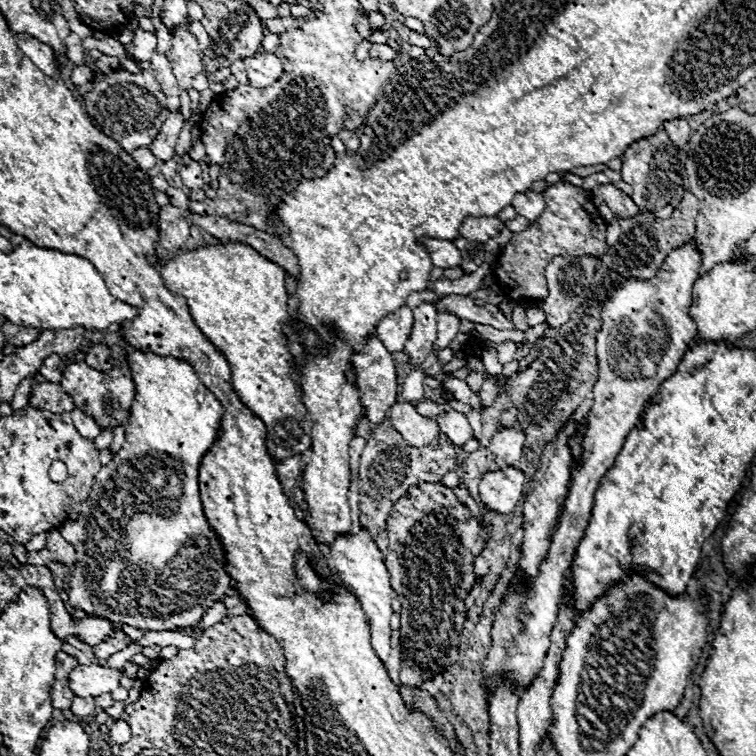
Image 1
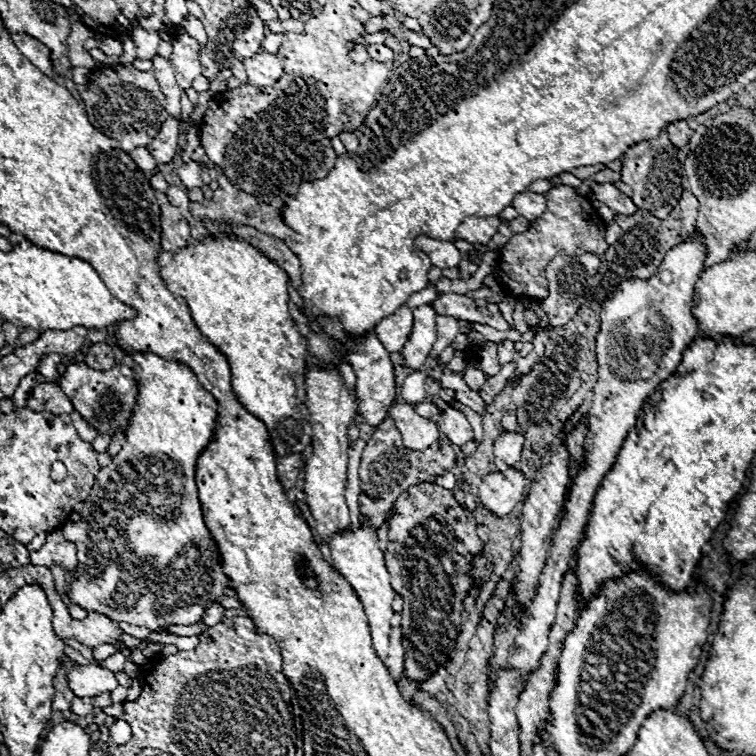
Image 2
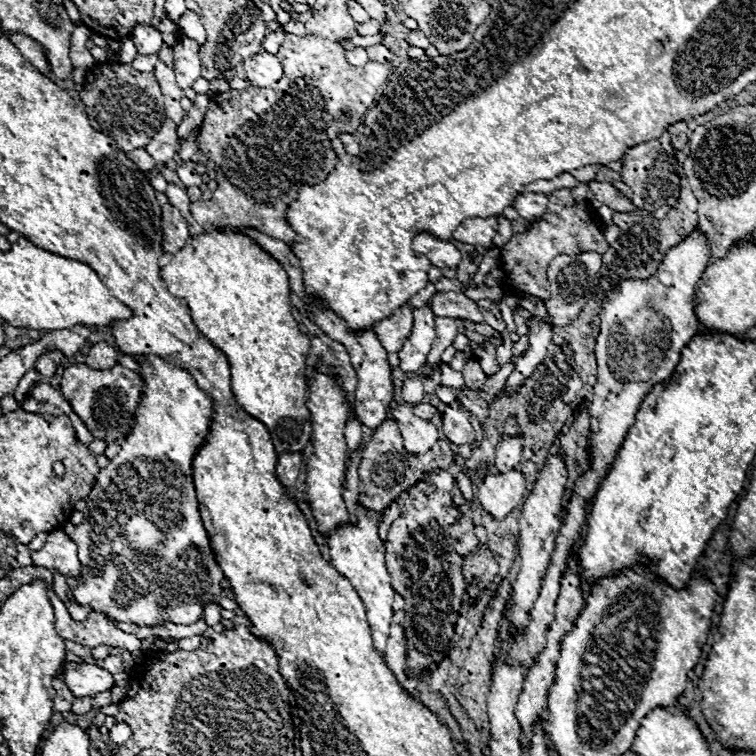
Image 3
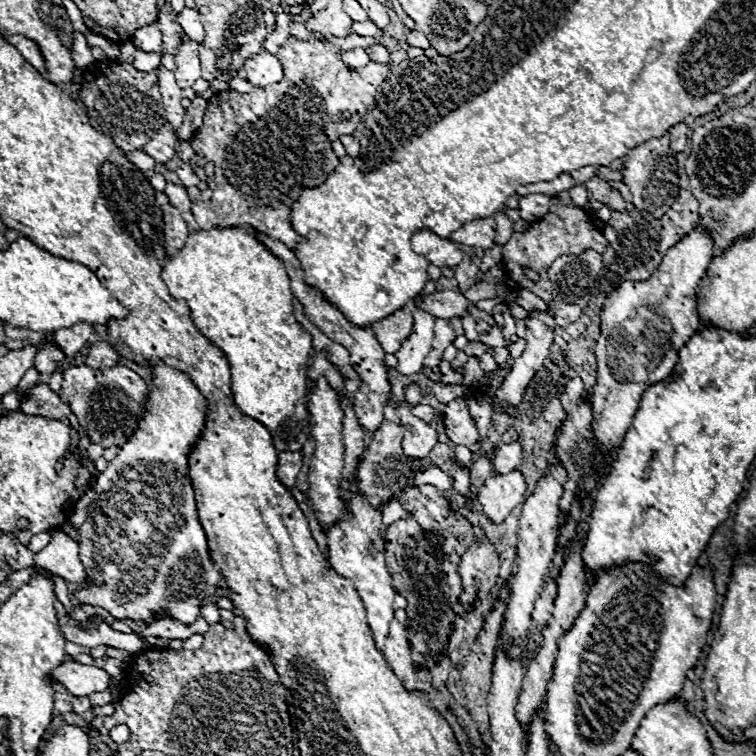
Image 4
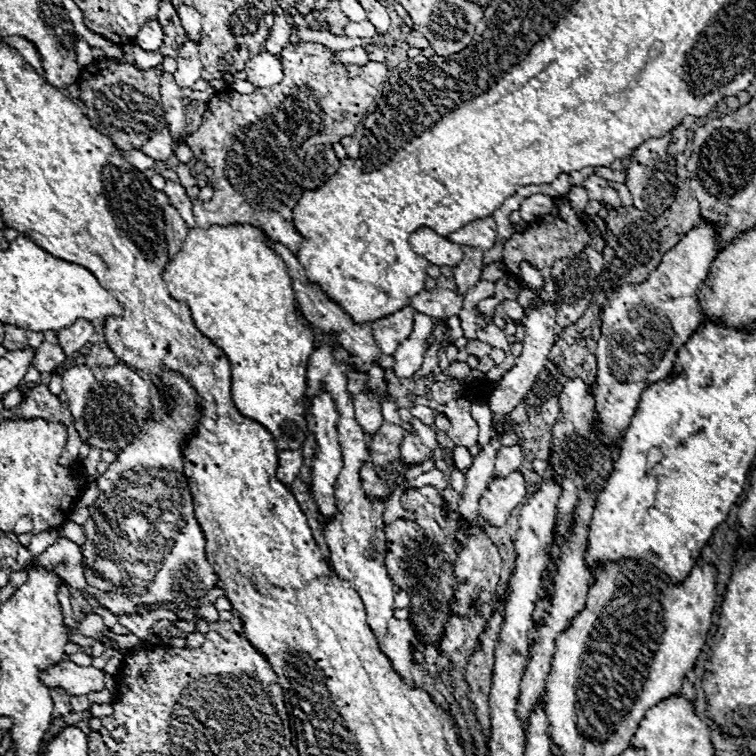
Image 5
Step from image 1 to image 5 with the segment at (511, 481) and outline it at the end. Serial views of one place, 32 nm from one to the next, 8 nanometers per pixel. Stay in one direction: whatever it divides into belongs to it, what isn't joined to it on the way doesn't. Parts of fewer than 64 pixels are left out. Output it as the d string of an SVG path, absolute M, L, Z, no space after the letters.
M512 472L510 476L504 476L504 478L494 478L490 480L486 492L482 494L482 500L480 500L480 514L494 526L504 526L506 518L510 516L510 512L518 506L518 504L524 504L526 500L526 482L524 482L524 476L520 472Z

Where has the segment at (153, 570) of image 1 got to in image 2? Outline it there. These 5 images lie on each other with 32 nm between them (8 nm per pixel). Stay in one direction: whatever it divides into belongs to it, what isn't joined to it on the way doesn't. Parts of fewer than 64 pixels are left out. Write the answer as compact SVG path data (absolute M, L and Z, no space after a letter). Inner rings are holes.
M134 352L134 378L138 378L138 412L132 412L126 428L126 442L112 462L96 476L80 522L66 522L60 530L68 542L76 546L78 570L70 582L70 602L110 618L112 622L128 622L148 630L164 630L170 626L192 626L202 614L168 614L176 608L200 604L208 608L230 588L230 578L222 570L218 546L202 518L202 506L196 488L196 460L214 436L218 418L218 402L206 388L198 384L192 370L184 364L160 358L156 354ZM170 424L174 424L174 440L170 440Z

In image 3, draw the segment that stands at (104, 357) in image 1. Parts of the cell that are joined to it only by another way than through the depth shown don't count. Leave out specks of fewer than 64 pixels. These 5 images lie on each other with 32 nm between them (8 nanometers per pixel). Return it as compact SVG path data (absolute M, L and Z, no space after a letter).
M96 342L90 346L84 362L92 368L98 368L98 370L112 368L116 364L116 350L106 342Z

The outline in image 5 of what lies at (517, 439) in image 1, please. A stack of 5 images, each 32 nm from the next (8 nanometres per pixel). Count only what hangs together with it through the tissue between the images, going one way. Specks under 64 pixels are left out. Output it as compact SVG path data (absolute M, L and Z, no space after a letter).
M518 444L514 446L502 446L498 450L498 456L496 456L496 476L506 476L514 470L518 470L518 466L522 464L522 448Z

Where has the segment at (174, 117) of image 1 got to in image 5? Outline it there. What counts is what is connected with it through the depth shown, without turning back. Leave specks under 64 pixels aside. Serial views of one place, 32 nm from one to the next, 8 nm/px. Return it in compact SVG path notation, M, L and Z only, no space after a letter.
M164 126L164 128L162 128L156 136L152 136L140 150L142 150L146 156L154 158L156 162L166 162L168 158L174 156L174 148L176 148L176 146L178 146L178 142L172 138L168 126Z

